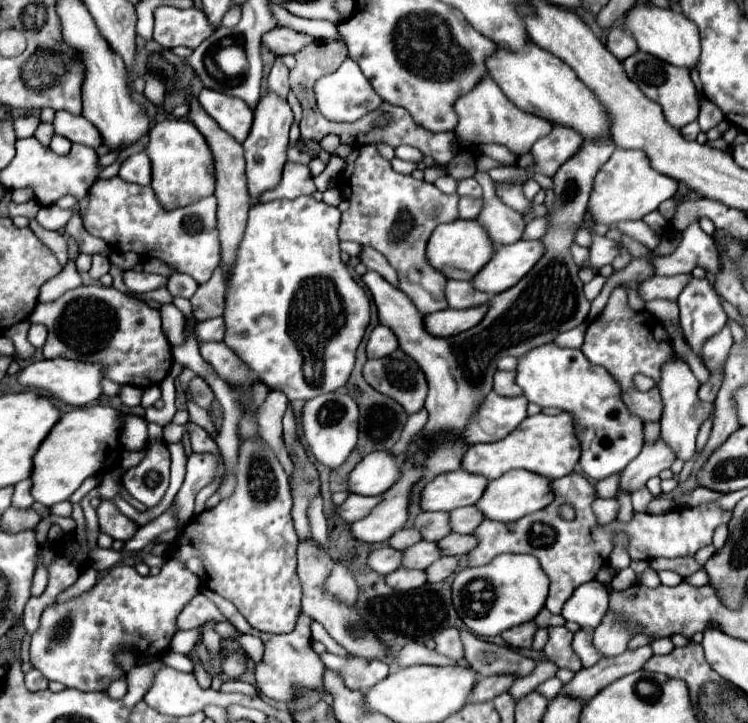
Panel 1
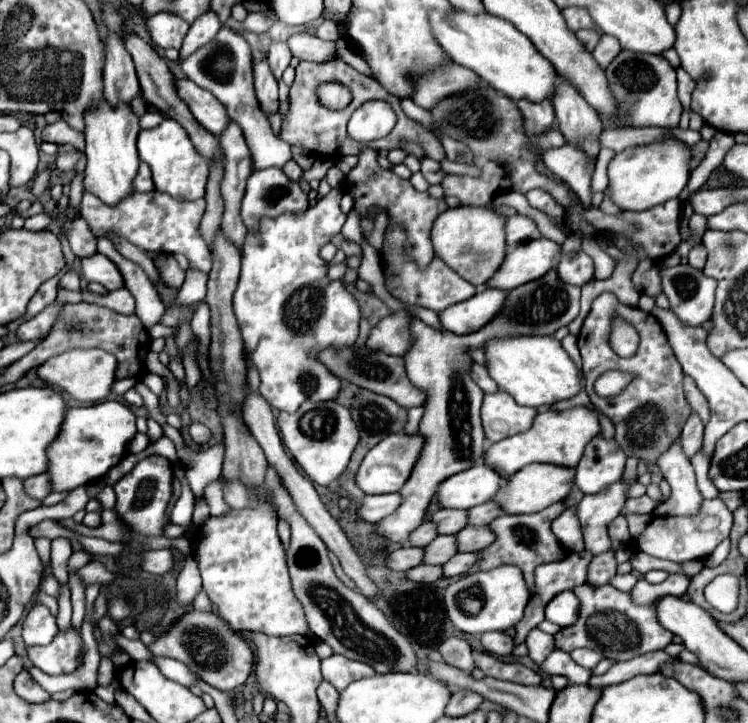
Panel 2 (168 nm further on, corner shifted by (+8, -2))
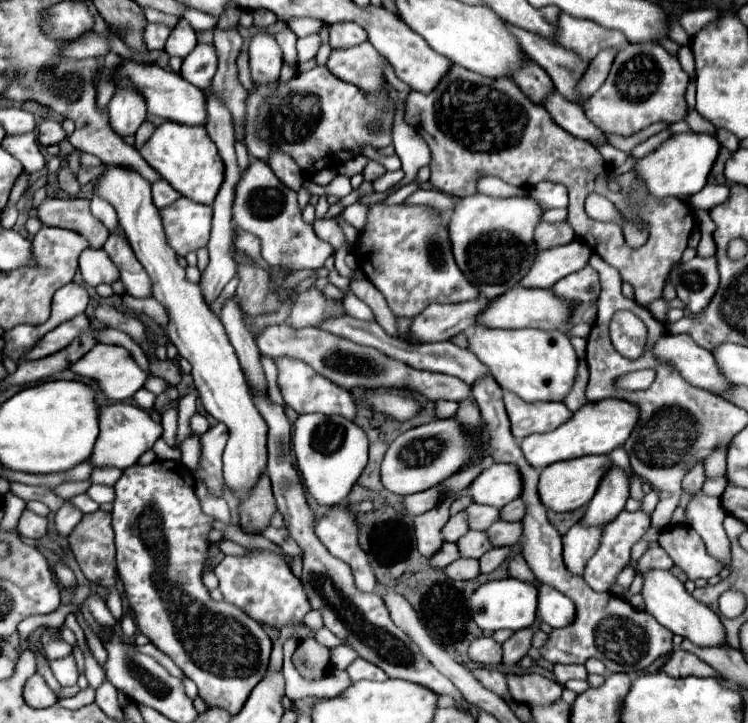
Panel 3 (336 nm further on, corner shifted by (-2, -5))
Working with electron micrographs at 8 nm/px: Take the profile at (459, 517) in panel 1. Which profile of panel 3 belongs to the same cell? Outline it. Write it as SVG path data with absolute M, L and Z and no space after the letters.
M518 497L502 507L502 519L504 521L520 521L526 515L526 503Z

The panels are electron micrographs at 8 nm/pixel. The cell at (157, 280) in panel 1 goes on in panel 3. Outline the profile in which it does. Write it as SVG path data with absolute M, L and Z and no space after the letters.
M86 249L78 257L78 269L82 273L82 279L86 285L100 285L100 283L112 283L118 279L118 269L114 269L110 257L106 257L106 251L102 249Z

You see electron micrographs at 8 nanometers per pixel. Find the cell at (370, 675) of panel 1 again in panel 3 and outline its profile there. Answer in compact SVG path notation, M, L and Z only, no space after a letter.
M360 657L346 671L354 683L362 681L362 679L370 679L370 681L386 681L388 679L388 675L380 667L376 667L374 663L370 663L366 659L360 659Z

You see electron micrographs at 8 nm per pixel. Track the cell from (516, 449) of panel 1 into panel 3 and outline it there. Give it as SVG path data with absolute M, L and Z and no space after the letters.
M602 399L596 403L586 403L574 413L570 421L560 425L556 431L526 437L522 441L522 451L532 467L548 467L556 461L566 461L584 455L604 455L626 443L634 425L638 423L638 417L640 409L634 403L622 399Z

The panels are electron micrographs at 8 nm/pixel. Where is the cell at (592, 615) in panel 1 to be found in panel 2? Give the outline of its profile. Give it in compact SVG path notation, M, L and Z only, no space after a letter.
M560 592L546 606L546 620L564 628L564 626L570 626L572 622L576 622L578 610L580 610L578 596L574 592Z

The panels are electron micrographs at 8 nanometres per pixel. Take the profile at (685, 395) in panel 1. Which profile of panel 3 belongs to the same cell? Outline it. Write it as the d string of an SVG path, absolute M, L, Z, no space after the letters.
M702 491L690 497L686 519L692 529L698 531L698 535L704 539L706 551L722 563L720 577L730 577L730 539L722 527L726 513L720 505L718 497L708 497Z

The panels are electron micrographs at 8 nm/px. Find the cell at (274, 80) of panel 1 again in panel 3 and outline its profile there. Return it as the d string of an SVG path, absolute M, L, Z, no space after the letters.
M284 27L280 33L276 33L276 41L284 51L284 63L296 67L298 61L296 61L296 35L294 35L294 31L290 27Z

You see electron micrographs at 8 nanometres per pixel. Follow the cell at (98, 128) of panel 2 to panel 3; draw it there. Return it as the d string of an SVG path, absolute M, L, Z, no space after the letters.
M108 165L104 175L94 181L94 193L102 193L102 197L106 197L106 201L110 201L116 209L118 223L124 229L136 259L142 263L152 281L152 297L168 313L168 337L176 345L180 357L188 359L192 365L194 385L200 393L204 409L230 429L230 439L224 449L224 481L232 495L242 501L266 473L266 421L262 421L262 415L254 409L234 347L230 345L222 323L206 305L200 287L190 283L184 269L178 265L176 253L166 241L160 211L152 203L150 183L142 181L138 173Z

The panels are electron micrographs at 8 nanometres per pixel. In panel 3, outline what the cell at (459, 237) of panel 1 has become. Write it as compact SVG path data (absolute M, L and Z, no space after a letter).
M474 193L470 197L456 201L456 209L450 219L452 253L454 253L454 259L460 267L460 271L480 291L480 295L484 295L488 299L496 299L502 293L506 293L508 289L516 287L520 283L520 279L530 271L530 267L538 255L538 247L534 243L534 229L542 221L542 215L544 215L544 207L534 197L500 199L500 197Z

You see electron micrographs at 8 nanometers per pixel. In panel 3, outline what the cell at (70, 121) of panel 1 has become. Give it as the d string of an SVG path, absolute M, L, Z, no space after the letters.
M46 119L38 125L38 143L40 145L56 145L60 141L66 139L66 133L62 129L62 125L58 121L52 121L52 119Z

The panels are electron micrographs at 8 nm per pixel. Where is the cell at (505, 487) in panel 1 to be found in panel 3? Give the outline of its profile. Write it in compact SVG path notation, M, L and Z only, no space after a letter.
M586 455L586 457L554 463L554 465L546 467L540 475L540 483L538 483L540 499L552 511L574 511L574 509L586 505L594 497L602 477L606 475L606 471L610 467L612 467L610 455Z

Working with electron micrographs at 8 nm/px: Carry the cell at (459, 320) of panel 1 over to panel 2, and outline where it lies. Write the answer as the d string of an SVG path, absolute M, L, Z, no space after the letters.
M484 288L476 296L458 302L456 306L448 306L446 310L440 312L440 324L444 330L454 332L454 334L468 334L474 332L476 328L484 326L496 310L500 310L500 302L504 302L502 290L492 290Z

